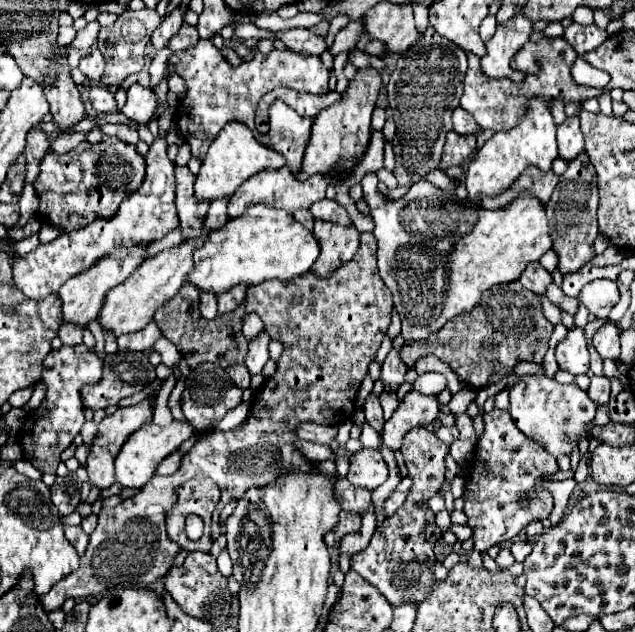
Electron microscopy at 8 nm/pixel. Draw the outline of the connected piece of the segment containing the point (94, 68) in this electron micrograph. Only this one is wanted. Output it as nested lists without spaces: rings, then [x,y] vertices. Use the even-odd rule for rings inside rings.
[[[94,47],[94,53],[92,53],[90,57],[84,57],[84,59],[80,61],[78,69],[86,75],[86,79],[88,79],[88,81],[98,83],[98,81],[100,81],[100,77],[102,77],[102,73],[104,73],[104,57],[100,57],[98,49]]]

